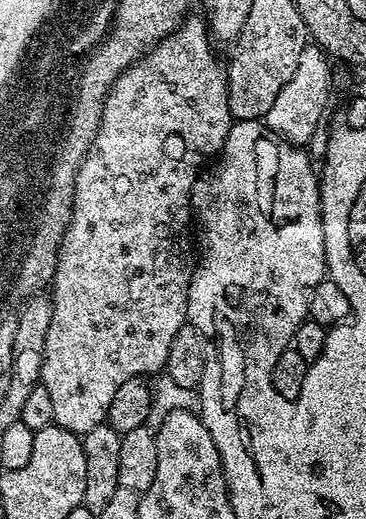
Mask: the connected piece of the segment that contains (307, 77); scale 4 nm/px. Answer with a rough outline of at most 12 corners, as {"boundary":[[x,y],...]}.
{"boundary":[[305,45],[264,123],[289,143],[311,141],[333,70]]}

